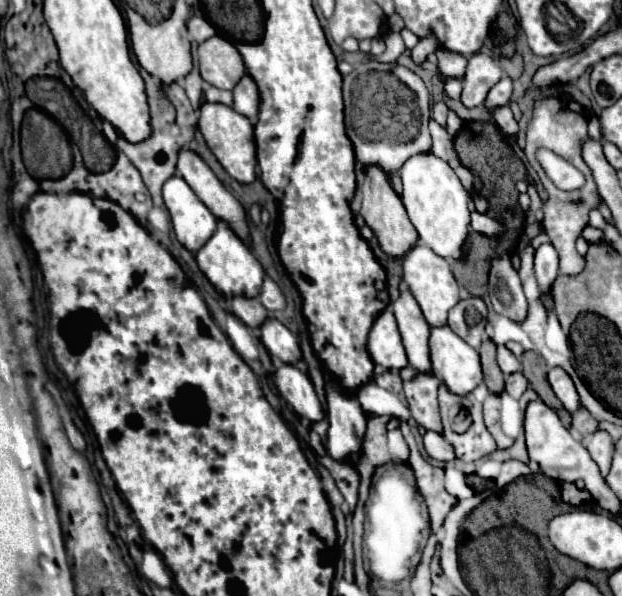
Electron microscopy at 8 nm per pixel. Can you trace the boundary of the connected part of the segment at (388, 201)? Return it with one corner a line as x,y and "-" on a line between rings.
358,164
358,196
362,200
362,210
360,214
364,216
366,224
374,230
376,238
380,240
382,250
388,256
404,256
416,242
418,242
418,232
412,226
412,222
408,220
406,208
400,200
400,196
396,194
396,190
390,184
388,174
384,172
384,168
380,168
378,164
370,164
370,166
360,166

